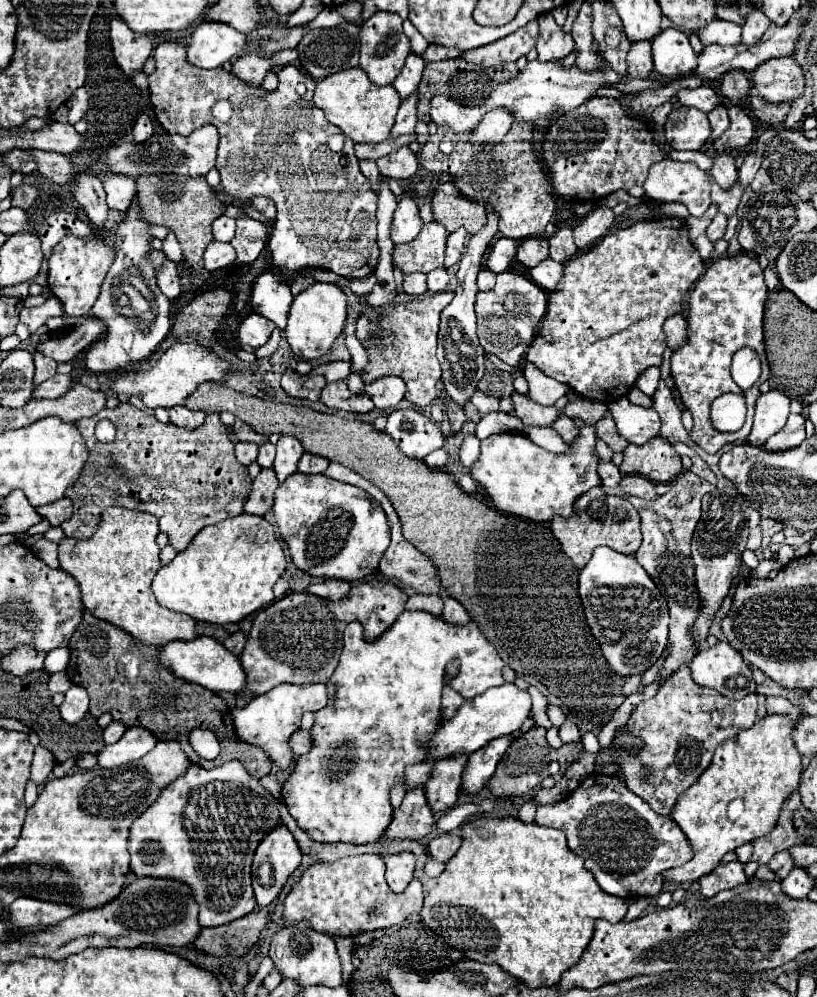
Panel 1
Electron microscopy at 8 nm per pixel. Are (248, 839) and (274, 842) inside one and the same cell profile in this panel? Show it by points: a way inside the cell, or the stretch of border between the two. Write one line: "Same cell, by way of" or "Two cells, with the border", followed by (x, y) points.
Two cells, with the border (258, 906), (254, 889), (252, 888), (251, 871), (254, 854), (259, 843), (267, 836), (267, 833), (270, 833), (270, 830), (276, 829), (282, 824)

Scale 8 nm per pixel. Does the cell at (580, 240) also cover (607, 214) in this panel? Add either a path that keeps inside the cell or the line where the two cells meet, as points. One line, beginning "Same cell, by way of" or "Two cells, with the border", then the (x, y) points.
Same cell, by way of (591, 224)

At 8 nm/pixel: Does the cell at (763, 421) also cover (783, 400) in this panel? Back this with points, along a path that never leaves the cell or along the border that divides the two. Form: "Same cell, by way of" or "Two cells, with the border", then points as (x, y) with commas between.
Same cell, by way of (771, 413)

